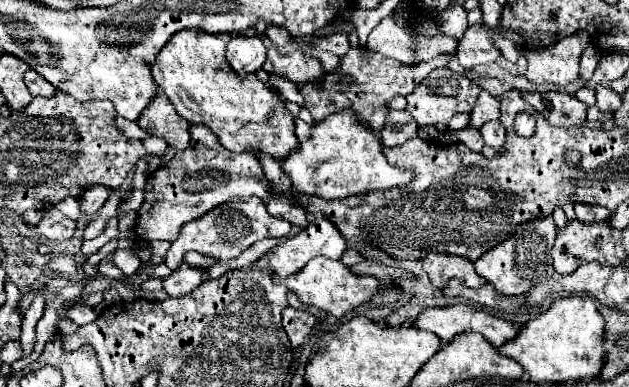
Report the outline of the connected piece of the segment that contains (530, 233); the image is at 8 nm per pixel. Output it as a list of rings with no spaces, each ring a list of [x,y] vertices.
[[[539,216],[539,220],[527,220],[527,224],[519,224],[515,236],[509,236],[507,242],[501,242],[495,248],[487,250],[479,260],[473,262],[473,266],[479,276],[483,276],[487,282],[495,286],[499,294],[525,294],[529,288],[553,276],[555,270],[551,264],[551,246],[555,242],[555,236],[557,226],[553,222],[553,216]]]

